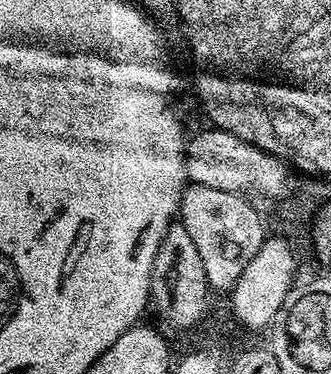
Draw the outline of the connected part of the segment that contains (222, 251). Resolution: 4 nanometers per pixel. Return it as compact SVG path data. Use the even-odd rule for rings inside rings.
M195 183L189 184L184 190L178 221L186 227L202 259L209 290L231 291L265 241L264 221L248 201L251 200L239 193L218 191L218 187L202 187Z

